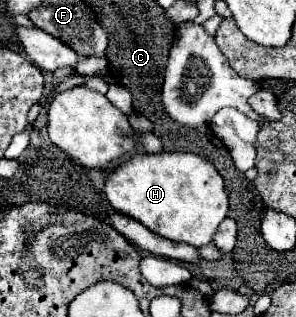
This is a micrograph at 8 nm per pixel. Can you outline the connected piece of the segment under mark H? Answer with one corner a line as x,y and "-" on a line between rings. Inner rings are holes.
191,152
139,154
133,160
119,166
107,178
105,196
119,214
125,214
141,222
145,228
167,240
185,242
195,248
213,242
223,252
231,252
235,246
237,224
233,218
225,218
229,202
223,188
223,178
211,162
207,162
197,154

